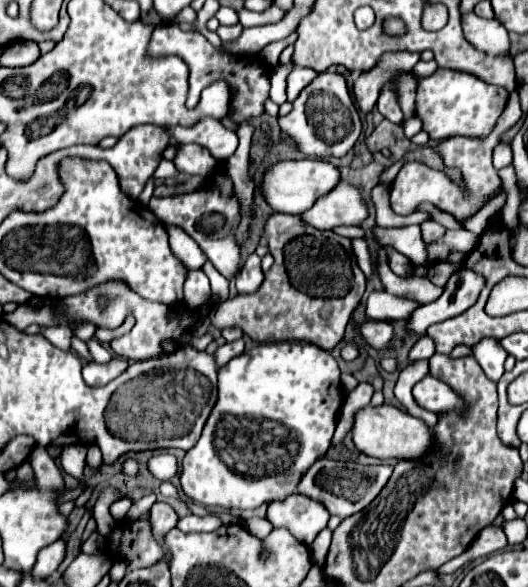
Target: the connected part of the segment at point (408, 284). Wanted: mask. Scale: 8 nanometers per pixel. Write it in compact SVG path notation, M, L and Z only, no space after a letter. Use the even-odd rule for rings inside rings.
M379 250L377 274L379 274L385 290L389 290L393 294L399 294L399 296L411 296L421 304L429 304L429 302L437 300L443 294L443 288L435 286L429 278L419 278L419 276L399 278L399 276L395 276L387 266L385 250Z

